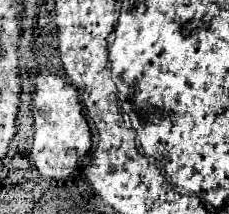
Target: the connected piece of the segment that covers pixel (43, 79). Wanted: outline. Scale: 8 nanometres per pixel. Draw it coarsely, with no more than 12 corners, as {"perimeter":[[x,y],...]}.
{"perimeter":[[39,71],[31,157],[69,177],[91,149],[77,89]]}

